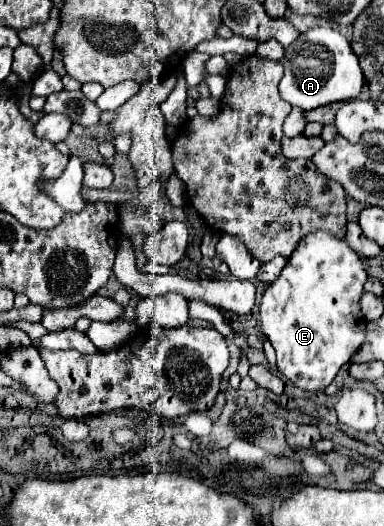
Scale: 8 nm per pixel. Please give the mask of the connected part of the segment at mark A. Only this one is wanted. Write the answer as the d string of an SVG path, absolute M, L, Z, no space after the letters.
M328 27L302 33L290 47L286 47L282 65L284 77L278 85L280 97L292 107L300 107L304 111L336 101L354 101L364 85L364 73L360 69L358 57L350 49L350 43L338 31Z

